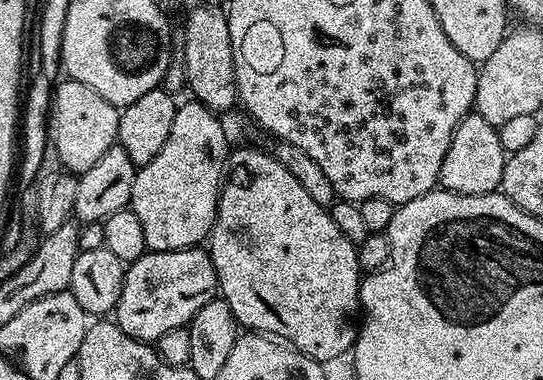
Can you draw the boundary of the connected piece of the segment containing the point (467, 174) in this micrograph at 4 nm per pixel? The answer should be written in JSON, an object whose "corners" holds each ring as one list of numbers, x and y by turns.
{"corners":[[477,114,466,116,457,126,457,130,453,134,453,138,449,142,449,150,445,154,445,162,441,162,441,174,439,175,439,184,448,192,456,192,457,194,469,194,476,196,477,194,489,194,496,191,503,183,503,168,507,165,507,156,501,146,501,138,499,137,498,127,489,122,485,122,485,118,481,118]]}

